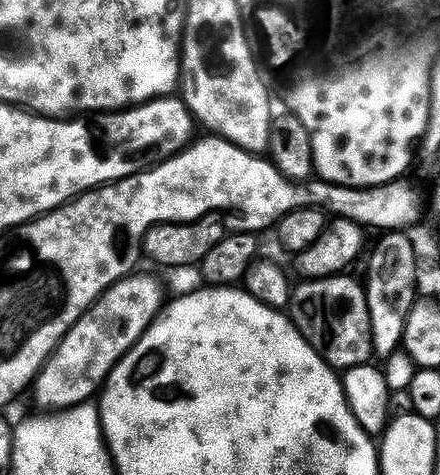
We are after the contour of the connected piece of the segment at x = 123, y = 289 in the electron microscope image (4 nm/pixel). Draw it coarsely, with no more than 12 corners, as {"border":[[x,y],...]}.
{"border":[[150,276],[116,282],[32,385],[42,410],[93,401],[164,307]]}

